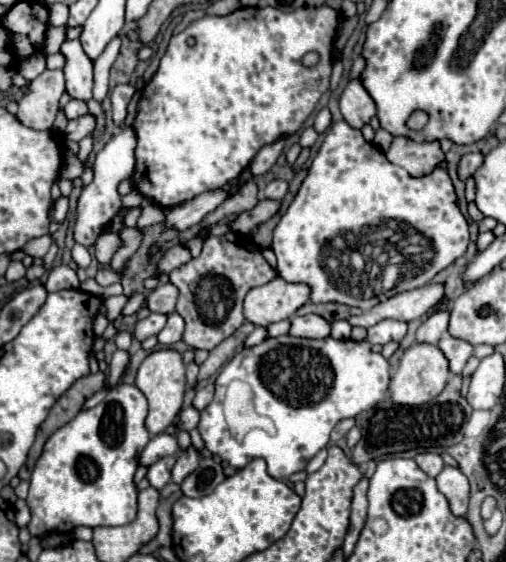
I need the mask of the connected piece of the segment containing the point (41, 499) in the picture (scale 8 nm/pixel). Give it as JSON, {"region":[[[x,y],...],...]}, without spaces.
{"region":[[[120,383],[108,391],[102,403],[80,411],[70,423],[60,427],[44,445],[38,457],[28,489],[28,507],[32,521],[30,533],[46,537],[48,533],[70,533],[74,527],[126,525],[136,517],[134,473],[138,455],[150,441],[144,427],[148,403],[136,385]]]}

